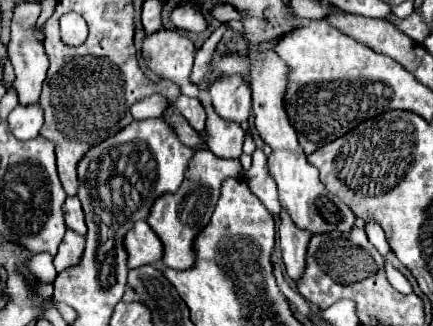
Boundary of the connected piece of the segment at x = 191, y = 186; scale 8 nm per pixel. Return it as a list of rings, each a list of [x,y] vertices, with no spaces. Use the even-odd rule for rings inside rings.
[[[192,149],[192,163],[184,175],[184,183],[176,193],[162,195],[152,205],[146,223],[156,231],[160,241],[164,243],[164,265],[172,269],[188,269],[194,263],[192,255],[192,239],[198,235],[202,227],[208,225],[212,211],[216,207],[220,195],[220,183],[226,177],[242,177],[244,169],[240,159],[220,159],[210,149]]]

